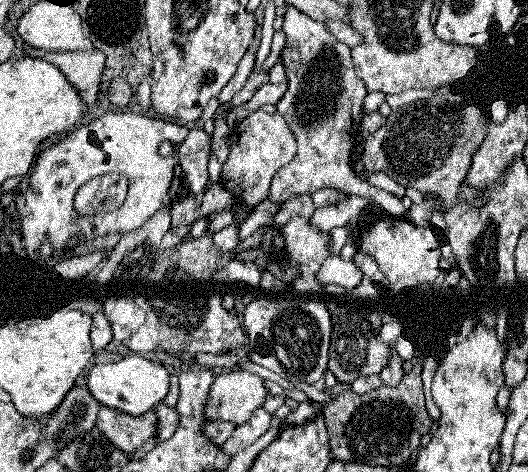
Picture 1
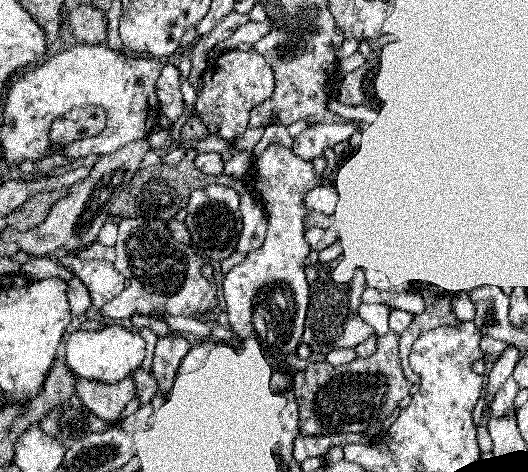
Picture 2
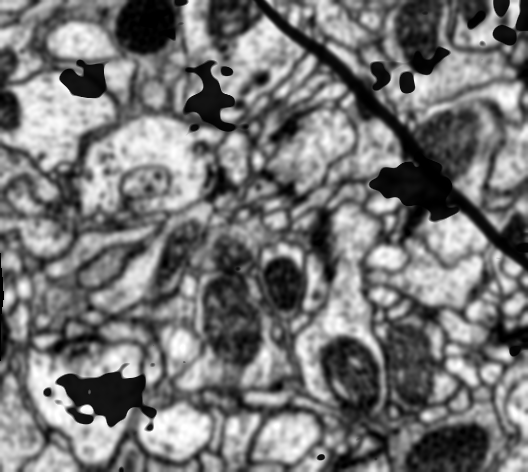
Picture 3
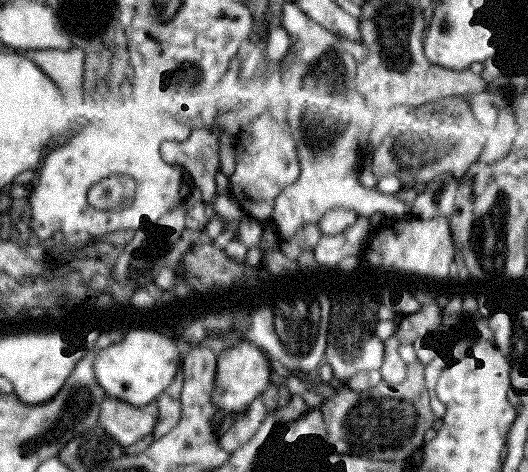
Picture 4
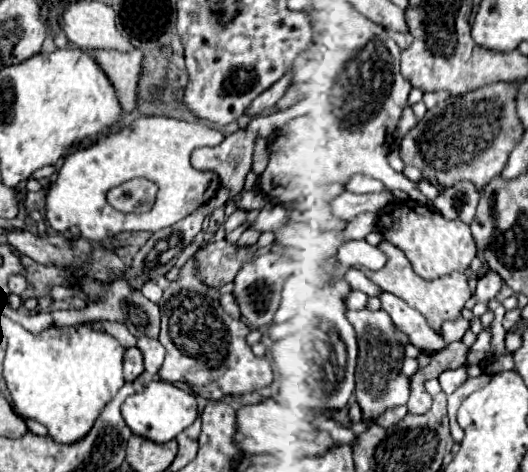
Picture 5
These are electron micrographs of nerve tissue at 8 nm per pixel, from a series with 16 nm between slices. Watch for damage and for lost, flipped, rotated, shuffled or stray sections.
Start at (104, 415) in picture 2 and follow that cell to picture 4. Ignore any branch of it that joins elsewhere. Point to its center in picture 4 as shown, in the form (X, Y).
(128, 425)

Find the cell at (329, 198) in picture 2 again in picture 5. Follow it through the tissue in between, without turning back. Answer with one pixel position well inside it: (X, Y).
(358, 253)

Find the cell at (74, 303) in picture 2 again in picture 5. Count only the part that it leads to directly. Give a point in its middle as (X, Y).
(134, 359)

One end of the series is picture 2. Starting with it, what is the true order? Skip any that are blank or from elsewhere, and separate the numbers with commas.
2, 3, 1, 4, 5

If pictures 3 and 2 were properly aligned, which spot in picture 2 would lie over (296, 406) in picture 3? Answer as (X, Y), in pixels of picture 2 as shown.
(218, 337)

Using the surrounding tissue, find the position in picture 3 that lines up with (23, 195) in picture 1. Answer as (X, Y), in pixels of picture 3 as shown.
(77, 176)

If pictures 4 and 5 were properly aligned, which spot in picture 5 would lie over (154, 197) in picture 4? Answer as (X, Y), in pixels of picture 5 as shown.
(175, 203)

